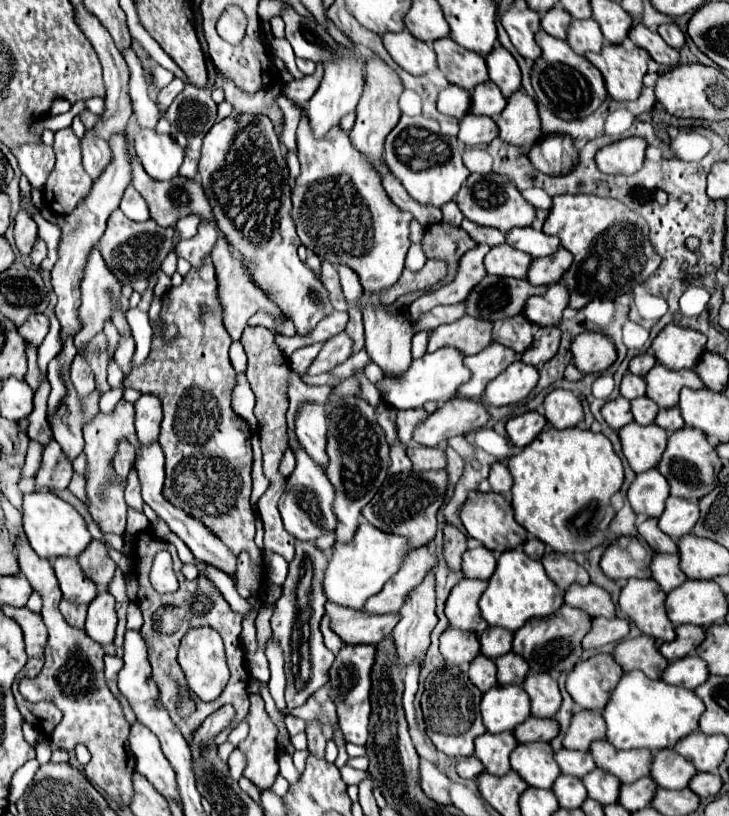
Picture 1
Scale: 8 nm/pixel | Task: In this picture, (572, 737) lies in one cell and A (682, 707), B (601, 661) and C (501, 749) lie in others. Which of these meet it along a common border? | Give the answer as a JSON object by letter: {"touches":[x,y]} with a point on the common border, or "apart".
{"A":{"touches":[604,724]},"B":{"touches":[587,708]},"C":"apart"}

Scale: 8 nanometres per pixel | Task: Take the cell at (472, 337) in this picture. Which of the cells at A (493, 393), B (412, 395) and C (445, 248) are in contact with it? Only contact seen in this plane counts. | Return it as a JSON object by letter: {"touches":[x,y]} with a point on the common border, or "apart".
{"A":"apart","B":{"touches":[447,346]},"C":"apart"}

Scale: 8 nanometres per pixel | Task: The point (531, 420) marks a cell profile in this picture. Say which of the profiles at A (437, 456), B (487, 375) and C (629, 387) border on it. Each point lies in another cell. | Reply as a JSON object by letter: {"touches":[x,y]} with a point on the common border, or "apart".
{"A":"apart","B":"apart","C":"apart"}

